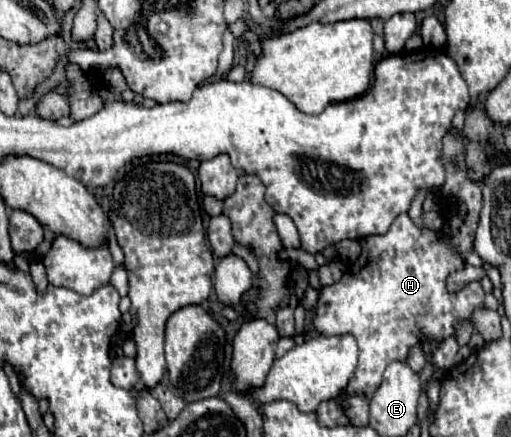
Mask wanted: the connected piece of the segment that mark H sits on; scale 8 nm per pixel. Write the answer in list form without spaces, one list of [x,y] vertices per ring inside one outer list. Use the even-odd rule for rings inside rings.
[[[451,132],[443,138],[443,158],[447,162],[447,182],[445,186],[437,192],[445,208],[441,210],[443,214],[443,230],[433,232],[433,230],[419,230],[407,214],[401,214],[389,228],[387,234],[383,236],[369,236],[365,240],[365,250],[361,252],[359,260],[353,264],[353,268],[333,286],[325,286],[319,290],[319,302],[315,308],[315,328],[323,336],[341,336],[341,334],[353,334],[359,346],[359,366],[355,376],[351,378],[347,392],[343,394],[367,394],[373,396],[373,392],[379,388],[383,380],[383,372],[389,362],[393,360],[405,360],[407,352],[411,346],[423,342],[423,340],[443,340],[447,336],[455,334],[455,326],[459,320],[469,320],[473,308],[483,306],[485,292],[479,282],[467,284],[461,292],[449,294],[445,288],[445,278],[451,270],[461,268],[463,260],[461,256],[469,254],[473,250],[473,232],[479,222],[479,210],[481,210],[481,186],[483,182],[471,182],[465,178],[465,166],[463,166],[463,140],[455,138]],[[451,158],[457,158],[457,168],[451,166]],[[447,242],[457,244],[459,252],[449,250]]]

